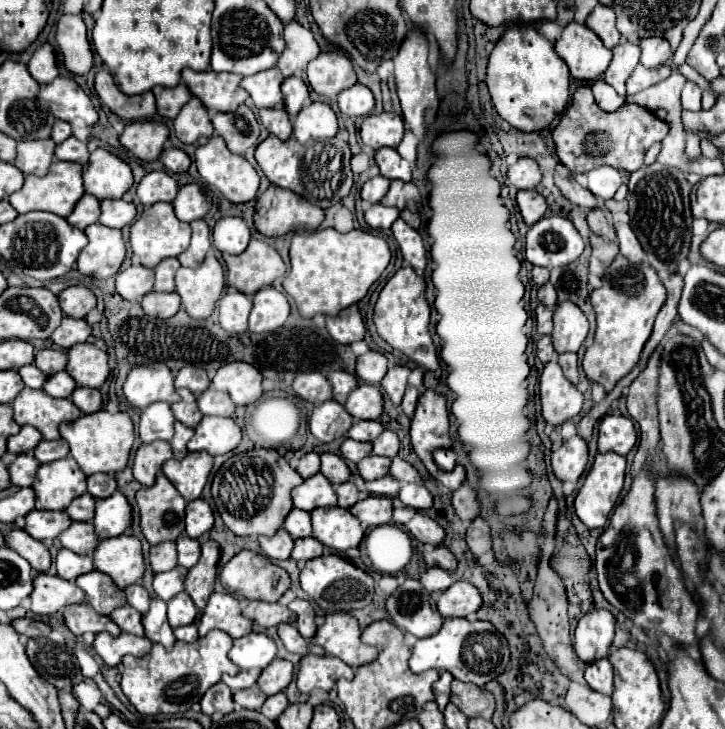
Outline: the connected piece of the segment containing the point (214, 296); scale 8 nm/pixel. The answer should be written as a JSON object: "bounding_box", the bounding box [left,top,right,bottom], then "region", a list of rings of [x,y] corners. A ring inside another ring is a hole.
{"bounding_box":[176,252,224,318],"region":[[[208,252],[208,256],[204,258],[202,266],[196,266],[196,268],[184,268],[182,266],[176,272],[176,292],[182,298],[184,310],[192,318],[208,318],[212,314],[214,304],[218,302],[222,290],[224,290],[224,270],[222,270],[220,262],[216,260],[216,256],[212,252]]]}

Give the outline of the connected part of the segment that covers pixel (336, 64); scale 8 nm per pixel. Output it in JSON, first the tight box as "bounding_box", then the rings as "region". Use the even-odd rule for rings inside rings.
{"bounding_box":[306,52,356,100],"region":[[[320,52],[318,58],[310,62],[306,74],[312,90],[328,100],[332,100],[340,90],[356,84],[352,60],[342,52]]]}

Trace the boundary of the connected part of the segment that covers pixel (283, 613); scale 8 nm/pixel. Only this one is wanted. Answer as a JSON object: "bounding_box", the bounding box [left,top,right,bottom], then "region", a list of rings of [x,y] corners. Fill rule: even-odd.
{"bounding_box":[244,602,292,628],"region":[[[246,602],[244,610],[246,618],[250,618],[254,624],[262,628],[278,626],[282,622],[290,622],[292,612],[280,604],[266,604],[266,602]]]}

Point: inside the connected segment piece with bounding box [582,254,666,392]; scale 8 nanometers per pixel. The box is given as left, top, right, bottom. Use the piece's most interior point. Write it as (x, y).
(631, 295)

